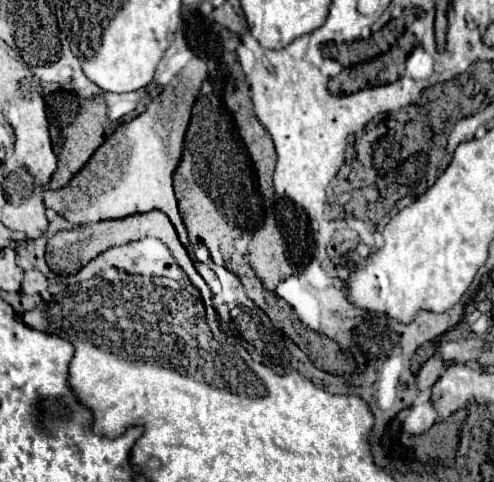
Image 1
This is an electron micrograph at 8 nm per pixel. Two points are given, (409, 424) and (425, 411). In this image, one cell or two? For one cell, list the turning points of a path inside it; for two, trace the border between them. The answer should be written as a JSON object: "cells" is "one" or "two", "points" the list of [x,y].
{"cells":"one","points":[[416,415]]}

